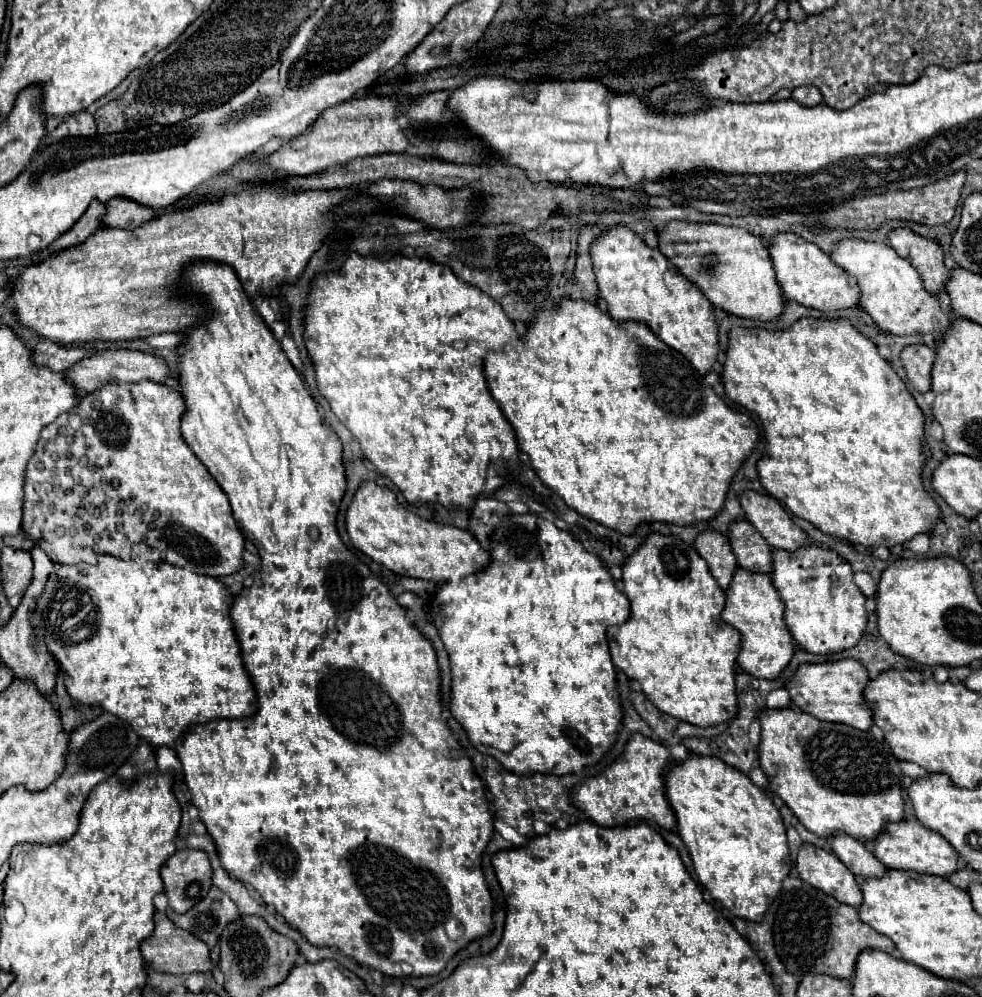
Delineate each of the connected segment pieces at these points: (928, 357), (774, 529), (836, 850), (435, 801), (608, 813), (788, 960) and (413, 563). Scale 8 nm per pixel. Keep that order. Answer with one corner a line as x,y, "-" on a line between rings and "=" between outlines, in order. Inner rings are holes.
913,344
901,352
901,360
909,382
919,392
931,390
931,368
935,362
935,350
927,344
=
747,490
741,496
741,506
747,520
767,538
771,548
793,552
813,544
807,532
791,520
775,498
=
833,836
831,840
833,854
855,874
861,878
883,878
887,866
877,862
873,852
861,842
851,836
=
195,262
185,272
185,290
189,294
207,300
211,314
205,322
197,324
197,328
189,330
189,338
181,346
183,356
179,366
181,370
179,392
183,394
187,404
187,412
183,418
183,438
187,446
195,450
197,458
207,466
217,484
223,488
223,492
231,502
233,516
239,528
243,530
245,538
259,548
261,554
261,580
255,580
251,588
245,588
231,606
231,618
237,628
237,638
241,640
243,662
253,678
259,696
259,712
247,720
215,720
199,724
193,728
193,732
177,740
175,750
183,764
183,774
189,792
193,794
193,804
199,808
201,820
205,822
207,832
213,836
217,844
223,868
233,878
255,888
257,894
265,900
265,904
275,906
277,914
281,914
293,928
301,930
301,934
313,946
337,946
343,954
353,956
359,964
379,970
393,978
439,974
461,948
493,932
493,900
481,870
481,854
495,830
493,830
494,816
489,808
489,802
485,800
485,786
477,778
471,758
463,752
459,740
453,738
447,722
441,718
443,702
441,702
441,678
439,678
437,654
431,642
407,618
405,608
403,606
397,608
397,600
393,598
391,590
381,582
381,578
375,576
371,568
365,562
361,562
357,554
353,554
339,538
337,512
347,490
341,440
331,428
323,424
323,418
319,416
317,406
311,394
307,392
301,376
285,356
281,344
275,340
267,324
255,312
233,268
217,262
-
311,528
319,528
317,540
309,536
-
385,674
389,678
387,682
381,680
381,676
-
449,918
457,918
463,924
463,934
459,940
451,940
445,934
445,922
=
633,734
619,760
615,760
601,776
589,778
573,788
573,802
577,802
577,808
591,820
607,828
641,818
655,822
665,830
675,830
677,820
665,798
665,770
671,762
675,762
675,758
661,742
655,742
643,734
=
803,884
801,888
785,890
779,896
779,908
773,924
775,948
785,964
787,972
795,976
811,974
827,974
841,980
851,980
855,974
857,956
863,950
883,950
893,954
895,944
875,932
869,924
859,918
859,910
855,906
843,904
829,894
=
365,482
357,490
347,510
347,534
355,548
375,562
385,564
385,568
393,570
395,574
433,580
437,584
455,582
467,578
469,574
477,574
491,562
489,552
481,548
473,534
455,526
429,522
405,510
393,490
375,482

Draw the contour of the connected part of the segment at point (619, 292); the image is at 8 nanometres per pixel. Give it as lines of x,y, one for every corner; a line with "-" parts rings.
615,226
601,234
591,246
593,268
601,298
617,322
643,322
673,350
681,352
701,374
709,374
719,354
717,320
713,304
689,282
659,250
649,248
641,236
627,226

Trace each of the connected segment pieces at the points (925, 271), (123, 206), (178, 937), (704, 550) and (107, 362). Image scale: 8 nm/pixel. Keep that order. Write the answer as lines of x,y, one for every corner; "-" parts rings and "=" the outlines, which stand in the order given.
897,228
889,234
889,246
919,270
925,288
931,294
945,292
951,268
945,264
943,248
939,242
917,236
907,228
=
113,198
113,202
107,202
107,214
103,216
101,226
131,230
149,218
153,218
153,210
147,206
137,206
137,202
129,202
127,198
=
155,912
155,930
141,944
141,950
143,950
147,964
153,970
165,972
165,974
177,974
177,976
191,974
191,972
205,972
207,974
207,972
213,972
213,968
215,968
215,964
211,960
209,946
203,940
199,940
197,936
193,936
191,932
177,928
163,912
=
707,530
697,536
695,550
701,554
701,558
705,558
707,566
709,566
713,578
719,582
719,586
723,590
727,590
733,580
735,570
739,568
727,536
723,536
721,532
715,532
715,530
=
105,350
105,352
95,354
93,358
85,358
85,362
77,362
77,366
73,366
73,370
67,370
65,374
73,382
73,386
83,392
93,392
93,390
99,390
101,386
107,386
113,382
115,384
141,382
141,380
165,382
171,378
169,366
165,364
163,358
157,358
153,354
139,352
139,350

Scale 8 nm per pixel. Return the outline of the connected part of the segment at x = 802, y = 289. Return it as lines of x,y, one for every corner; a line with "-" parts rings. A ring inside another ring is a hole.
775,234
771,238
769,254
775,264
777,280
787,300
799,302
803,306
809,306
821,312
859,308
861,288
857,284
857,278
853,278
843,268
839,268
825,252
819,250
817,244
807,242
797,234

